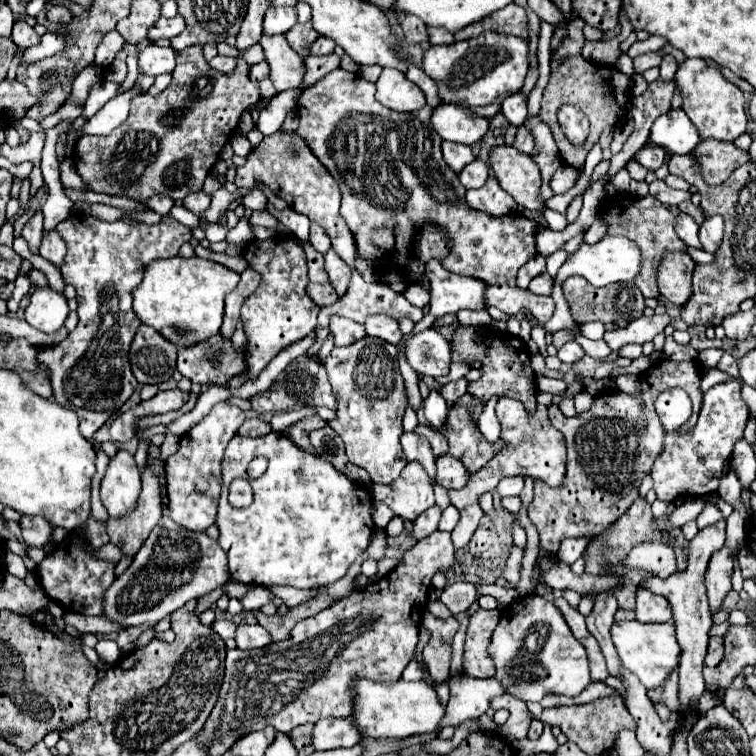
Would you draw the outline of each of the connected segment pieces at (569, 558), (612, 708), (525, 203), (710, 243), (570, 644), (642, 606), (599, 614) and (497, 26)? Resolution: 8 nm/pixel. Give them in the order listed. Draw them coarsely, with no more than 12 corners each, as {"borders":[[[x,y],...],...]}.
{"borders":[[[564,539],[556,555],[572,565],[592,539]],[[622,697],[552,707],[534,717],[580,745],[610,751],[636,729]],[[510,145],[492,149],[500,187],[530,211],[540,199],[540,169]],[[720,215],[706,219],[700,241],[710,253],[718,251],[724,233]],[[528,595],[488,649],[526,703],[580,695],[586,651],[556,605]],[[638,589],[636,619],[670,621],[666,597]],[[598,593],[586,617],[610,675],[620,677],[620,659],[610,639],[618,601]],[[510,3],[454,33],[456,41],[484,31],[528,39],[526,13]]]}

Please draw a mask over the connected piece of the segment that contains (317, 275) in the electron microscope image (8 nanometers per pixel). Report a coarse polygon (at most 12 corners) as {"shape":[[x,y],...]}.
{"shape":[[302,243],[308,257],[312,283],[329,283],[324,257]]}

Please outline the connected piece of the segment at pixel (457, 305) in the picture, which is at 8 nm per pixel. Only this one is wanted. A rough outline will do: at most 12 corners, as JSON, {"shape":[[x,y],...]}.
{"shape":[[438,259],[426,263],[432,293],[430,313],[414,333],[436,317],[462,309],[486,309],[486,283],[446,271]]}

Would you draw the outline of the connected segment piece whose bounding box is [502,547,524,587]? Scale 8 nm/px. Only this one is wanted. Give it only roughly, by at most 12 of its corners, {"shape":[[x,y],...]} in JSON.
{"shape":[[512,547],[502,577],[512,587],[520,579],[520,561],[524,551]]}

